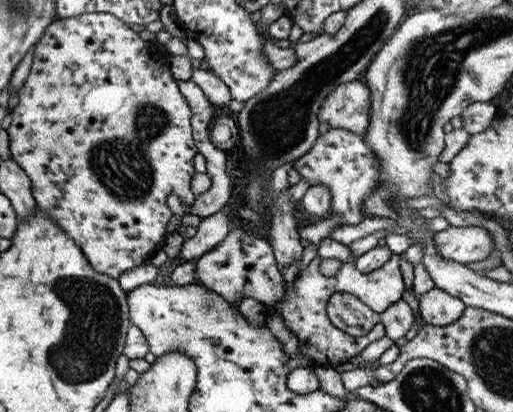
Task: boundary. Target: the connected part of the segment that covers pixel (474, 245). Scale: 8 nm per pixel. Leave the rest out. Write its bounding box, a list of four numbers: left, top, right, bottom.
[432,226,495,264]

